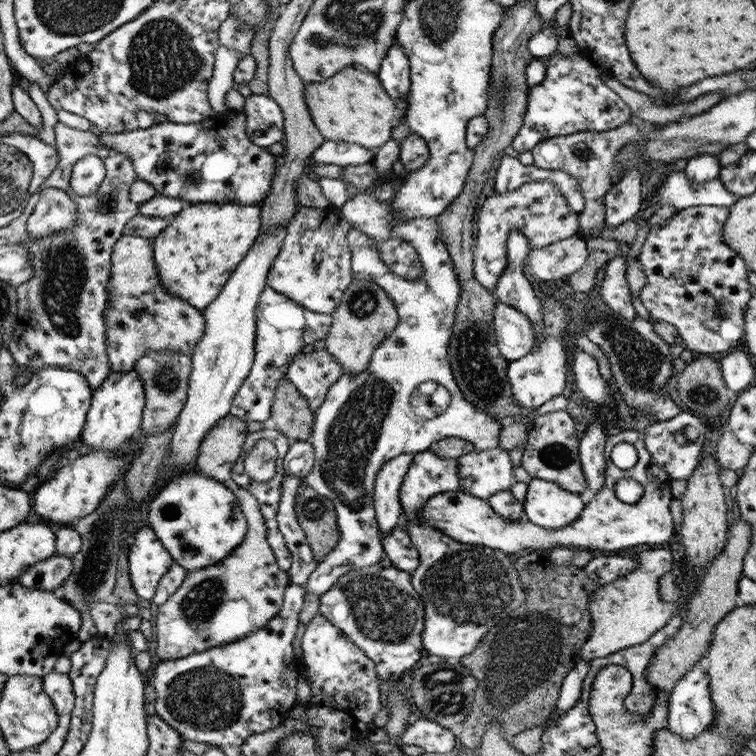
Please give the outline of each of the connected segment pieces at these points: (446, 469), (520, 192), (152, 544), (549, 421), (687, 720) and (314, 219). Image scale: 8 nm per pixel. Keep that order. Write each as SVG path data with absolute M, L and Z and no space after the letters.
M430 450L416 453L400 489L403 512L417 514L431 496L461 488L457 459L441 459Z
M528 182L520 189L499 195L495 193L484 201L478 214L478 236L473 250L473 273L476 280L494 291L498 279L506 270L506 241L511 230L517 228L528 238L530 251L546 247L554 242L570 238L579 231L579 213L571 211L566 197L550 182Z
M144 527L136 532L128 549L129 579L139 599L152 601L174 558L160 542L155 530Z
M566 409L532 417L525 446L521 465L532 479L556 482L574 494L580 495L587 490L588 483L579 459L576 426Z
M700 662L675 682L669 694L668 728L682 739L692 739L714 721L714 704Z
M299 206L295 216L287 223L287 236L280 255L276 255L276 262L269 270L268 286L308 310L332 315L354 279L351 269L353 249L349 247L347 238L351 228L343 217L341 207Z

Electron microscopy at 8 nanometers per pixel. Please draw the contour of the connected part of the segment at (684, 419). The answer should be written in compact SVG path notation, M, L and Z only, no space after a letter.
M683 410L680 414L677 414L674 418L669 418L667 421L663 421L662 423L655 422L654 424L648 426L645 430L645 434L641 434L639 432L638 434L641 436L642 440L644 441L646 448L650 451L653 461L656 461L656 464L660 465L669 474L671 480L688 479L689 476L694 472L694 469L699 465L699 461L701 460L702 448L704 448L704 440L706 440L706 427L704 427L704 423L700 421L699 416L687 412L686 410Z

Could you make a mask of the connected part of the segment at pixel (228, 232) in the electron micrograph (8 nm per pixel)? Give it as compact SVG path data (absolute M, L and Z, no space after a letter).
M202 202L190 204L174 215L171 224L159 233L154 243L163 287L196 308L206 309L223 290L249 250L258 240L263 226L259 205Z

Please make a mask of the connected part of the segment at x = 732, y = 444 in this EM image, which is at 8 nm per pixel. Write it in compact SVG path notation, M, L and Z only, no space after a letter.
M723 429L716 446L715 458L722 468L741 472L748 464L753 450L754 446L742 444L731 430Z

